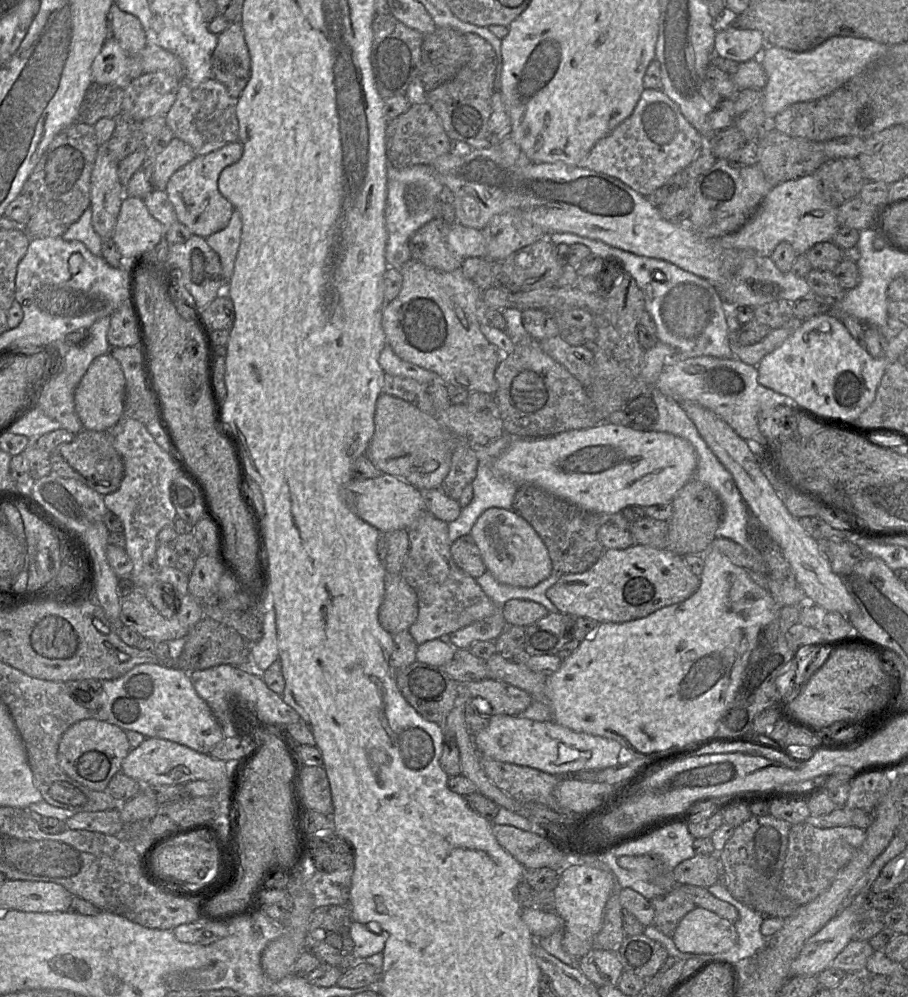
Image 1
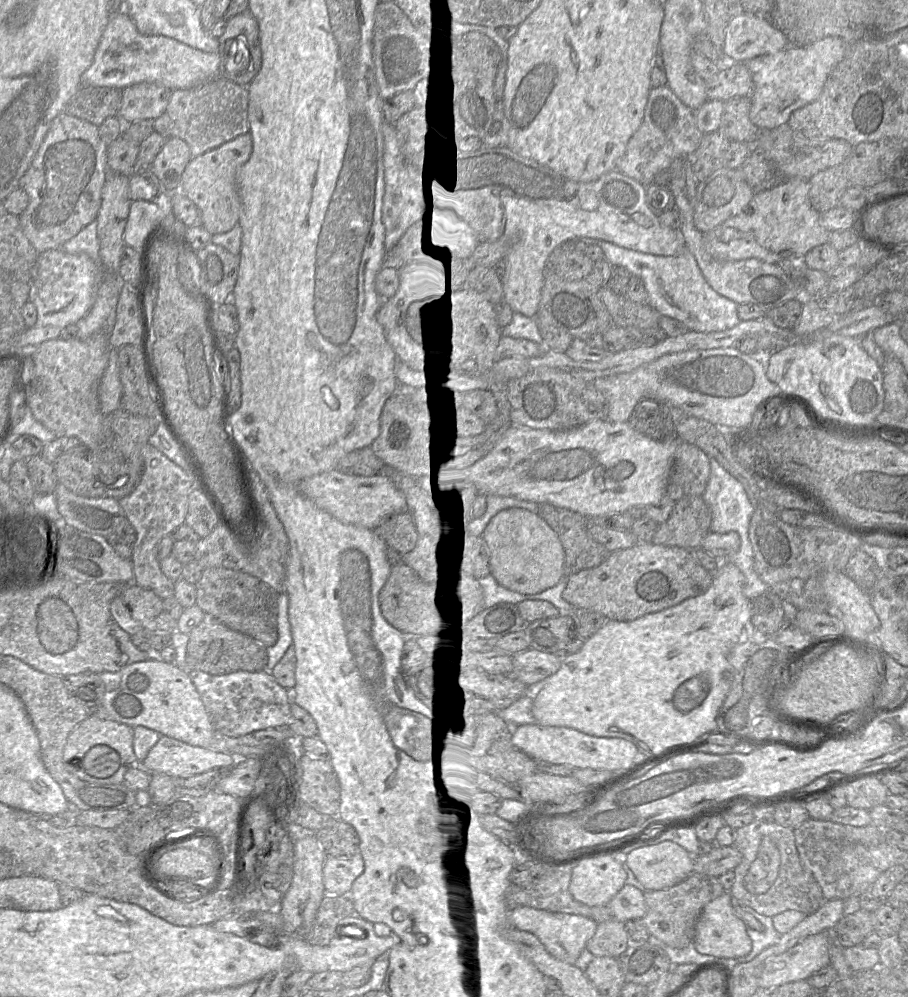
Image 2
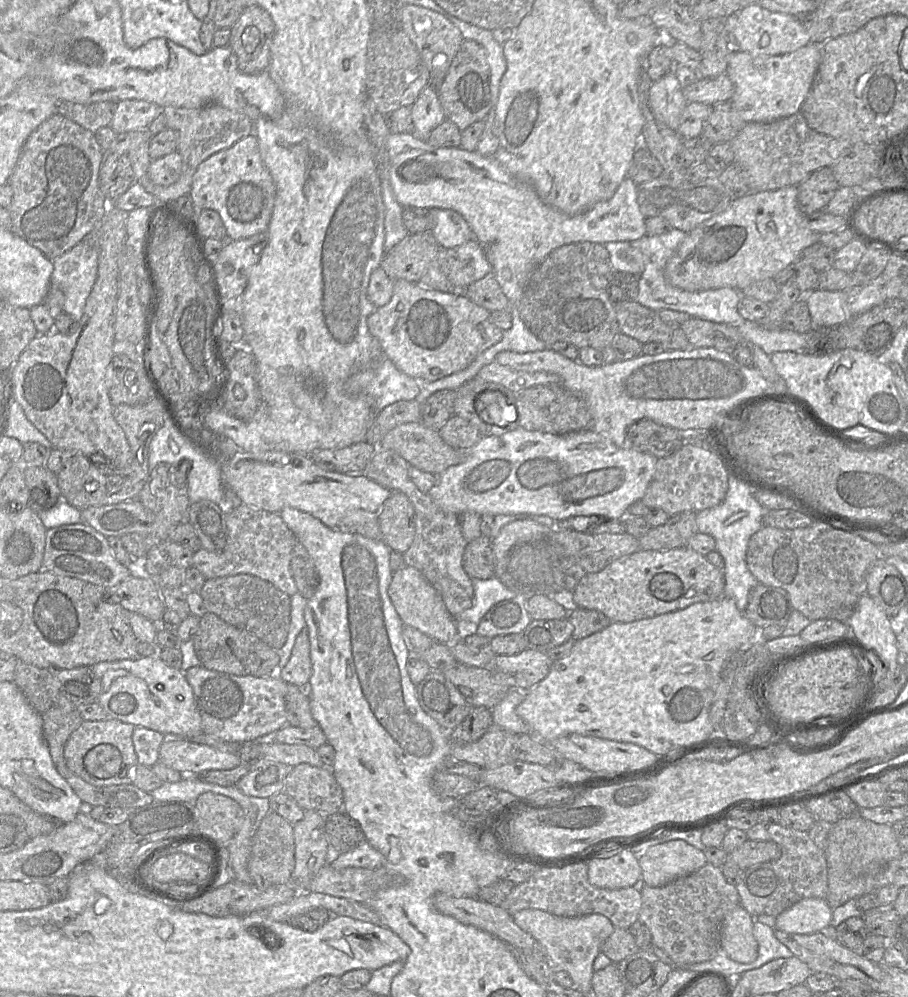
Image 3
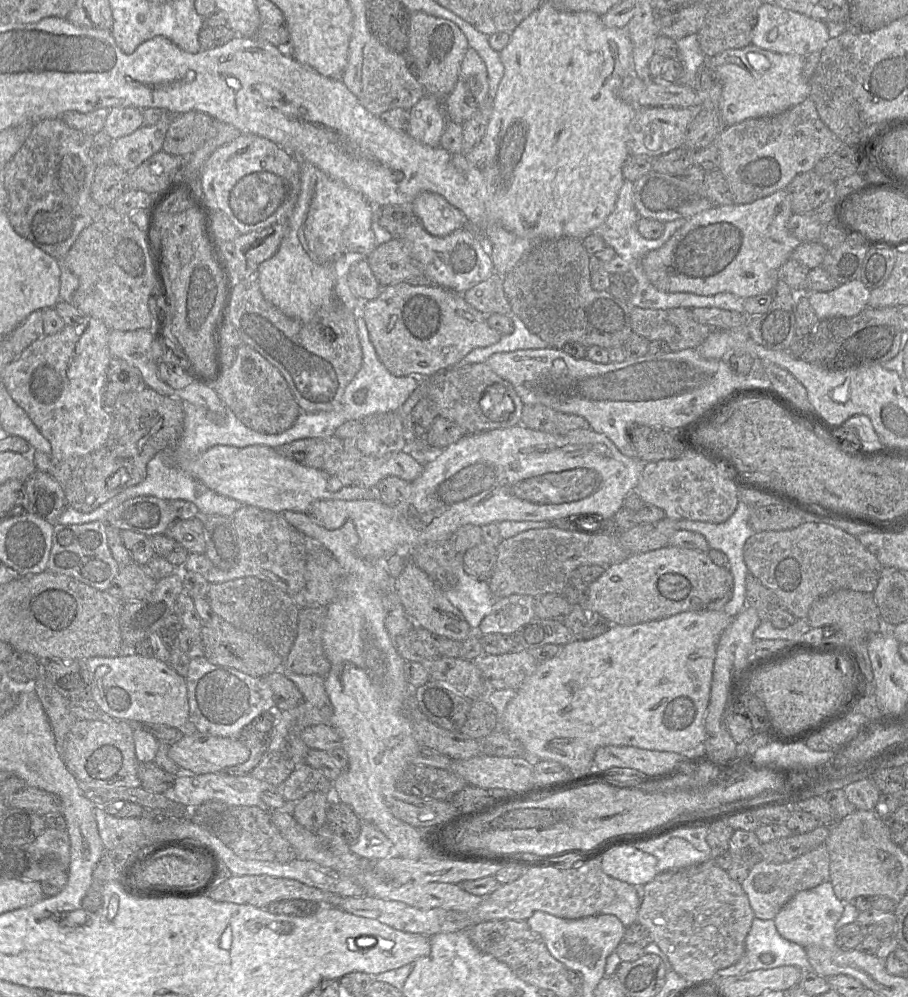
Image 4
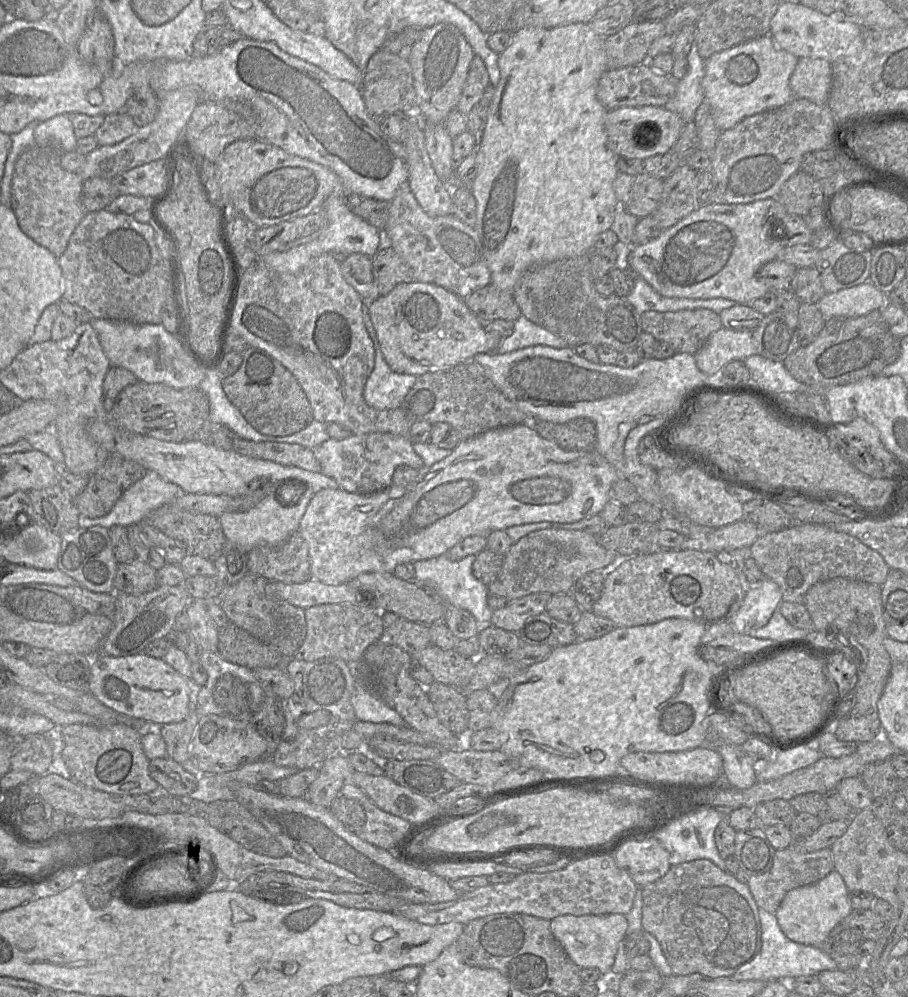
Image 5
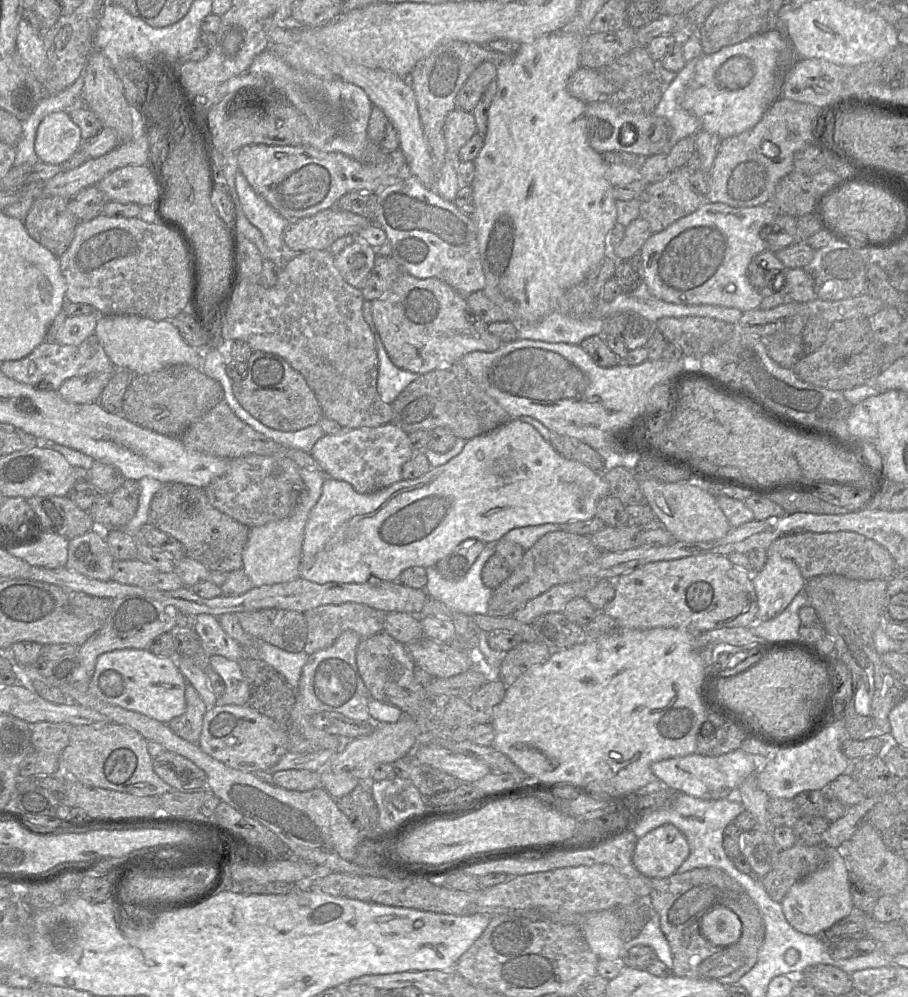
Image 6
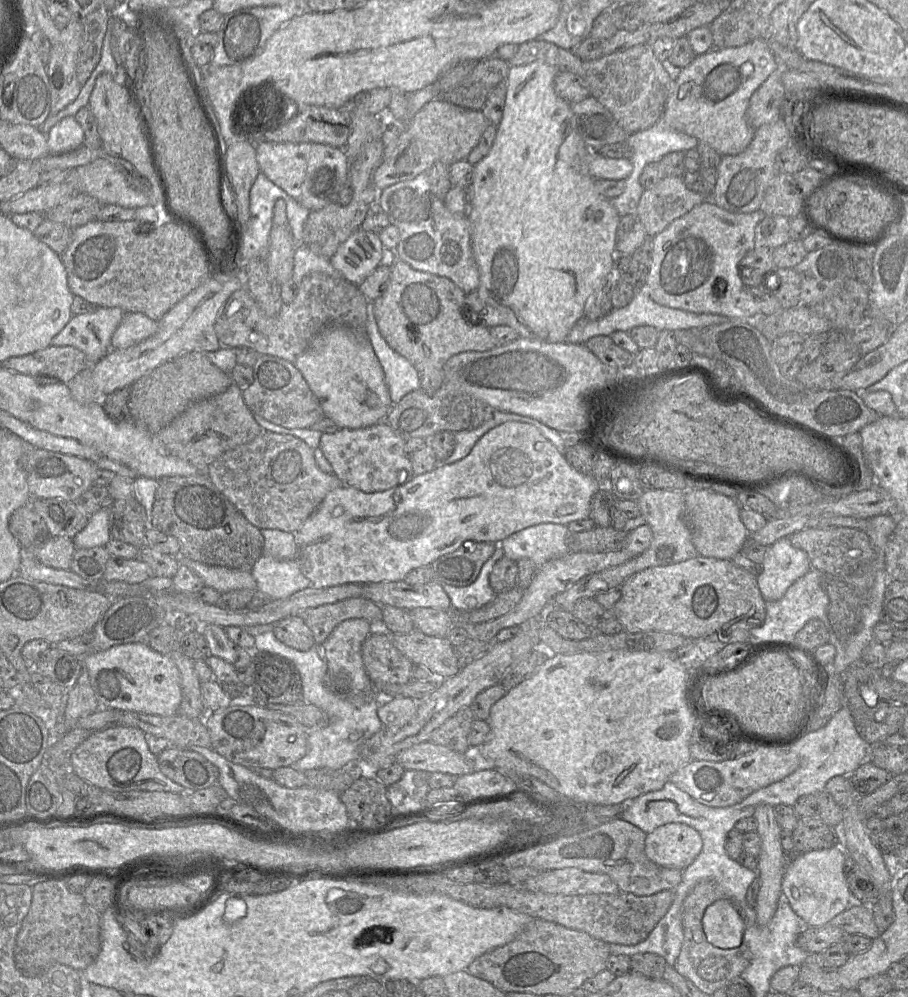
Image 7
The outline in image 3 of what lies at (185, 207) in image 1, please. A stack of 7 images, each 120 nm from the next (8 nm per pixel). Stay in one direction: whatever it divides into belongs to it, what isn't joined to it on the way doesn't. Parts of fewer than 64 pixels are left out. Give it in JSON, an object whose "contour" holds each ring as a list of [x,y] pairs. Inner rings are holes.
{"contour":[[[254,133],[204,160],[193,175],[189,193],[193,205],[198,210],[211,209],[219,213],[228,240],[245,239],[266,232],[275,195],[274,181],[261,159]]]}

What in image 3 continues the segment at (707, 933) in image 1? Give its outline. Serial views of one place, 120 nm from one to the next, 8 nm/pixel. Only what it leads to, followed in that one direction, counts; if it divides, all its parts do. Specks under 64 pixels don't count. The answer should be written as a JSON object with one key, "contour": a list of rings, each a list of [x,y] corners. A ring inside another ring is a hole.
{"contour":[[[737,905],[723,919],[720,928],[720,951],[739,963],[751,963],[758,956],[753,934],[754,917]]]}

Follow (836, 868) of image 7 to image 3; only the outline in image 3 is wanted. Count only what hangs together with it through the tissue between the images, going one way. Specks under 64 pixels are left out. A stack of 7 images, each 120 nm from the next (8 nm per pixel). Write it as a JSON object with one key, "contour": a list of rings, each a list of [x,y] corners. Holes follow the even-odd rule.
{"contour":[[[804,898],[776,916],[775,927],[791,934],[811,934],[829,929],[833,909],[823,898]]]}

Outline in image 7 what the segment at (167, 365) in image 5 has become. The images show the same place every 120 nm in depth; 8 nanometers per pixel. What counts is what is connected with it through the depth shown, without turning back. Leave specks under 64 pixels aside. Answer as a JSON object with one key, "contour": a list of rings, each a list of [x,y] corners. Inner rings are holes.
{"contour":[[[125,312],[111,339],[111,349],[126,349],[154,335],[158,321],[140,312]]]}

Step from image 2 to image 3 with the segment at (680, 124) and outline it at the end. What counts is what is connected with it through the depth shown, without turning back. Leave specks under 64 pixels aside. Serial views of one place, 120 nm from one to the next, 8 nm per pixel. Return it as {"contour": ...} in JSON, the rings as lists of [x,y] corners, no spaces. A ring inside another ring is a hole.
{"contour":[[[671,70],[649,88],[649,103],[658,120],[677,131],[687,105],[682,87]]]}

